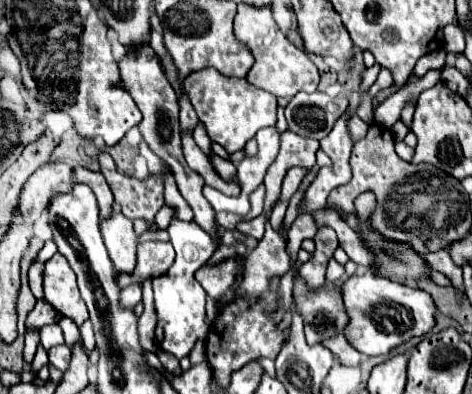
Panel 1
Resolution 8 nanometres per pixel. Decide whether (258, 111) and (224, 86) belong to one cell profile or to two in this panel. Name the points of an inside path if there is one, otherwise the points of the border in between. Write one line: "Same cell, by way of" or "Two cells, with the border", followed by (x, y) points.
Same cell, by way of (258, 102)

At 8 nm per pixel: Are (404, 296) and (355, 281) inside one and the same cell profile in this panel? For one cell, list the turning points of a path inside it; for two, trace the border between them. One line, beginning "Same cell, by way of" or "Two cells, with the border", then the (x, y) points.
Same cell, by way of (379, 292)

